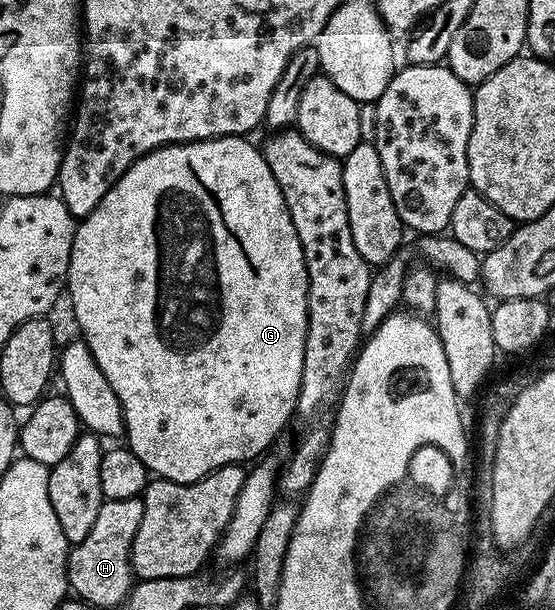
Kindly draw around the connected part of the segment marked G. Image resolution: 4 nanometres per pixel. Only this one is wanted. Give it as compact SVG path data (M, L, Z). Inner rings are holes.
M220 136L210 140L192 140L186 144L165 144L161 148L151 150L146 156L139 157L134 164L103 194L99 206L91 210L78 223L77 233L73 236L71 246L71 258L69 259L69 275L67 277L67 296L73 303L73 316L77 319L77 328L80 339L85 341L86 346L91 350L95 362L99 362L99 370L103 370L103 378L111 382L111 390L121 403L123 418L125 419L124 435L129 436L127 447L137 455L139 462L149 469L154 477L180 484L190 484L196 480L201 480L207 474L211 474L216 468L222 468L228 464L244 465L248 462L256 461L266 455L273 444L273 439L285 428L285 423L289 419L294 419L297 410L297 395L301 392L301 379L303 378L303 354L305 353L305 343L307 342L307 326L309 325L309 279L307 278L307 266L303 258L303 246L299 242L299 234L295 234L295 226L291 222L291 214L285 205L285 199L281 193L279 182L275 182L275 174L271 174L271 166L267 166L265 153L260 147L257 148L245 136Z

